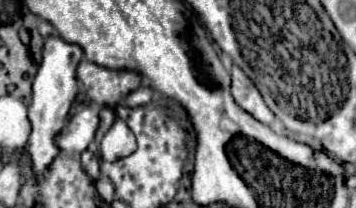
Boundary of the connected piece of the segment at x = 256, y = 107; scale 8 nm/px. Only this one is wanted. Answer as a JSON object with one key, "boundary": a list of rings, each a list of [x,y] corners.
{"boundary":[[[232,65],[232,97],[244,111],[254,115],[258,121],[266,125],[274,123],[274,113],[268,109],[256,85],[250,81],[250,77],[246,77],[242,69],[238,69],[238,65]]]}

